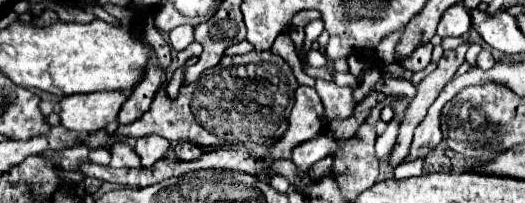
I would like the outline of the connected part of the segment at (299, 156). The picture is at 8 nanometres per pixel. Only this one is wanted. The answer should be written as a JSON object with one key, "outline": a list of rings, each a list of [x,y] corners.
{"outline":[[[317,135],[309,141],[303,141],[301,145],[295,147],[295,153],[291,153],[291,161],[301,169],[307,171],[315,161],[327,157],[327,155],[335,155],[335,151],[341,147],[343,141],[337,141],[329,135]]]}

